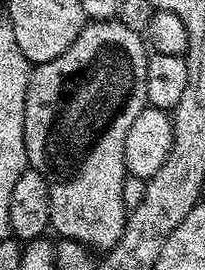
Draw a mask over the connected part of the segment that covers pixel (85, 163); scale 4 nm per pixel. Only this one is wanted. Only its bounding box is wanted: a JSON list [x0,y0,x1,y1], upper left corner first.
[23,18,149,253]

